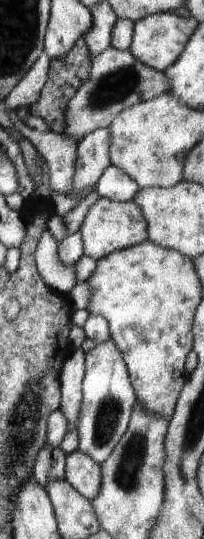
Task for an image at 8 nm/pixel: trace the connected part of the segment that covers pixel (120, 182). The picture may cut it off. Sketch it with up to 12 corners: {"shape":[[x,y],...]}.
{"shape":[[110,165],[94,190],[111,201],[132,201],[140,190]]}

